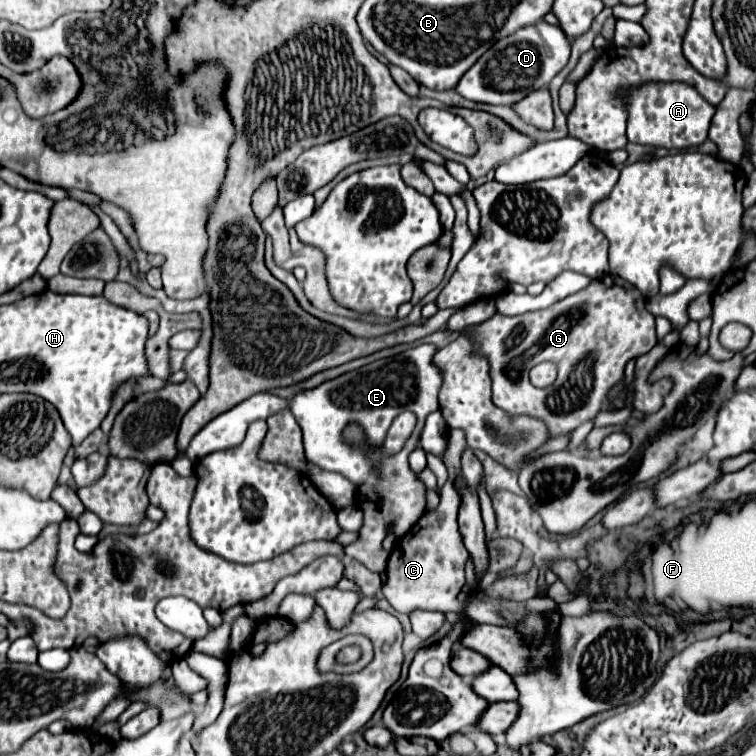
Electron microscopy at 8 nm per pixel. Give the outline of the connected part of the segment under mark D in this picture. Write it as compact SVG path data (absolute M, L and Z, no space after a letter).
M537 21L535 25L527 25L523 29L517 29L515 33L499 39L459 81L457 93L463 95L465 99L477 101L477 103L491 103L491 105L513 105L527 97L529 93L543 89L549 85L549 81L567 65L571 55L571 41L563 33L563 29L549 25L547 21Z

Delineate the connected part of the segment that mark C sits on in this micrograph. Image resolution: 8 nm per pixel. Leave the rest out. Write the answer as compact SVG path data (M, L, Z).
M449 431L447 433L447 453L443 453L443 463L451 473L447 483L439 489L439 505L419 517L419 521L429 521L429 529L433 529L435 537L429 537L429 529L419 529L415 526L407 535L399 537L395 541L395 547L390 552L383 581L383 597L391 603L391 607L399 613L409 614L413 609L427 609L427 611L455 611L461 607L457 601L457 595L463 587L465 575L465 563L469 559L469 553L463 545L459 527L457 527L457 511L461 505L461 493L455 487L455 481L459 479L459 455L467 447L465 433L463 431Z

